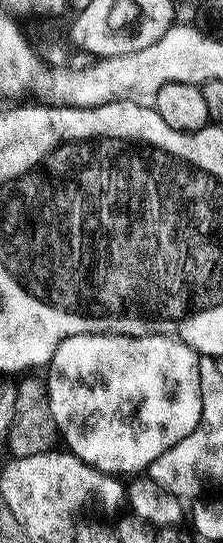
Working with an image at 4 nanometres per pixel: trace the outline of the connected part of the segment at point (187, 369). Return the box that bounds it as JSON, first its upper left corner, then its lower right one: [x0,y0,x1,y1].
[46,333,202,475]

